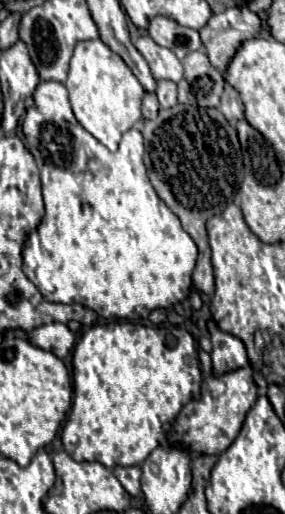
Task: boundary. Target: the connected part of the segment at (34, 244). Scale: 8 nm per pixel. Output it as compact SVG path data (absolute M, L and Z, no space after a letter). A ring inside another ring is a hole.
M40 82L36 92L34 92L34 106L26 112L24 124L22 124L24 136L28 140L28 150L32 152L32 156L36 158L36 164L40 168L40 178L42 178L42 194L44 194L44 204L46 204L46 214L40 220L40 224L36 226L36 231L28 234L24 249L22 250L22 260L24 260L24 274L38 286L38 290L42 292L42 296L48 302L62 302L62 304L82 304L90 310L94 310L98 316L106 318L106 320L114 320L114 318L122 318L122 320L130 320L130 322L142 322L148 318L148 314L154 308L168 308L180 300L184 300L190 290L192 290L192 270L196 264L196 256L198 256L198 248L194 244L194 240L190 238L190 234L180 226L178 216L158 198L158 194L154 192L148 176L146 176L146 168L142 162L142 154L144 154L144 144L142 144L142 134L132 128L124 134L120 146L116 152L110 152L106 146L102 146L90 132L86 132L78 120L72 114L70 102L68 102L68 92L64 88L64 84L60 82Z

